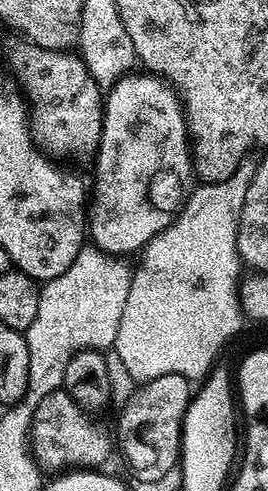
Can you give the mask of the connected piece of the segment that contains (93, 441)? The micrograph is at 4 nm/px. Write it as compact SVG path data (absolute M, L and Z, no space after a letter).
M63 388L55 389L46 399L38 403L38 407L32 416L32 431L30 434L30 444L32 447L32 456L36 459L36 464L41 470L48 471L68 471L73 467L77 469L96 469L108 456L114 453L114 437L111 432L99 429L91 421L89 414L78 404L74 398L65 393Z

